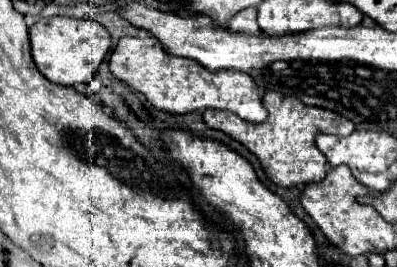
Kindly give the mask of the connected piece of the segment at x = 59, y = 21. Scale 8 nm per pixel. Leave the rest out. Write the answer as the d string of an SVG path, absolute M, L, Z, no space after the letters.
M48 17L34 23L30 29L30 49L38 71L52 83L72 87L76 83L88 83L96 73L98 65L104 61L110 49L108 31L92 19L72 19L72 17Z

